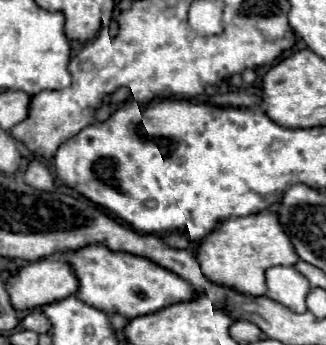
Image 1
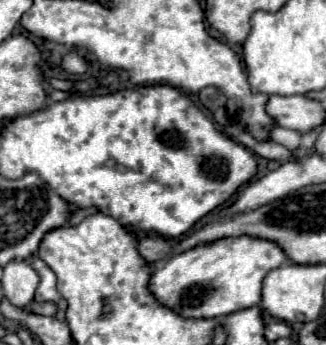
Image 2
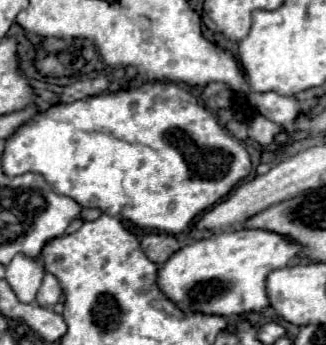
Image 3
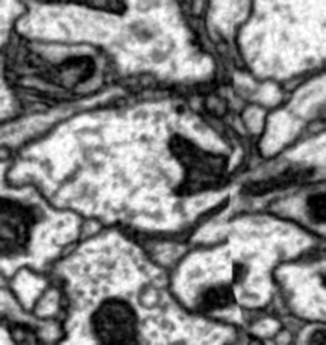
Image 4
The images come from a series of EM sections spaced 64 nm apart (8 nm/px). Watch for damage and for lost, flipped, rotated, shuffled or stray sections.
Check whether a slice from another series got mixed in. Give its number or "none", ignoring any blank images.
none

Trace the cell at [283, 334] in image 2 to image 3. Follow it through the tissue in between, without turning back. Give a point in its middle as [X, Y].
[268, 334]

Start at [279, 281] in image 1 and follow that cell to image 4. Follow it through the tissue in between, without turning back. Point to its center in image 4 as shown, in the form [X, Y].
[49, 305]

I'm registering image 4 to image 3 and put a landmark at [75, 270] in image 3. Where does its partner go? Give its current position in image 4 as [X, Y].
[77, 281]

